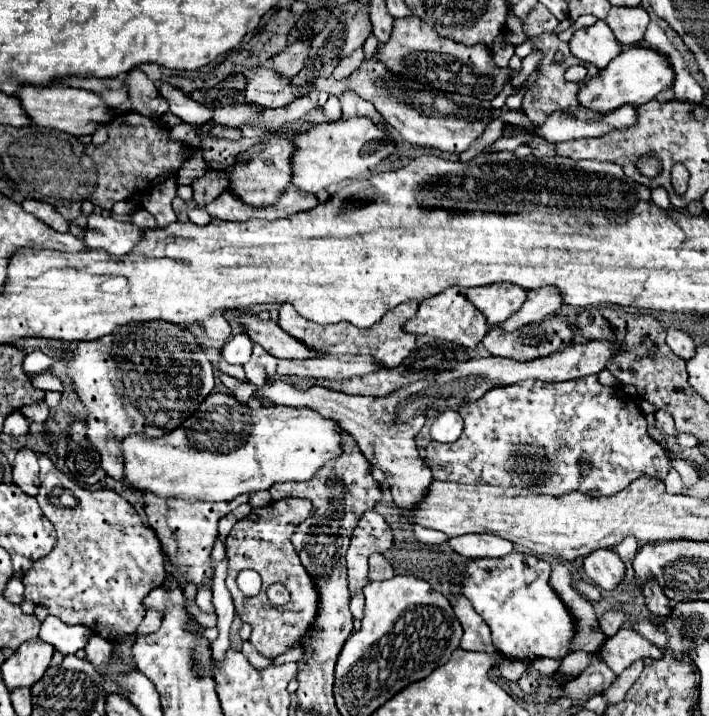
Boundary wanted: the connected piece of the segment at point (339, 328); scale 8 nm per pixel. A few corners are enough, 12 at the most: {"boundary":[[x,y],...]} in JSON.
{"boundary":[[403,302],[371,328],[315,324],[291,304],[279,326],[319,354],[369,354],[397,368],[415,348],[403,324],[419,304]]}

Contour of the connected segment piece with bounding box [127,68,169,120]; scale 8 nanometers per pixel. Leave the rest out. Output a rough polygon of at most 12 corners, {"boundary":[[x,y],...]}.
{"boundary":[[139,68],[127,74],[135,112],[157,120],[169,104]]}

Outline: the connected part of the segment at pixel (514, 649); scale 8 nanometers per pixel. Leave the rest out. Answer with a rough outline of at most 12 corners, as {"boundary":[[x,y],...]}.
{"boundary":[[467,562],[461,592],[507,660],[565,658],[549,562]]}

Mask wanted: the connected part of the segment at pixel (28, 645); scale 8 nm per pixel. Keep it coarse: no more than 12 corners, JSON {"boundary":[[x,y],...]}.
{"boundary":[[19,646],[1,666],[7,688],[31,688],[49,668],[53,646]]}

